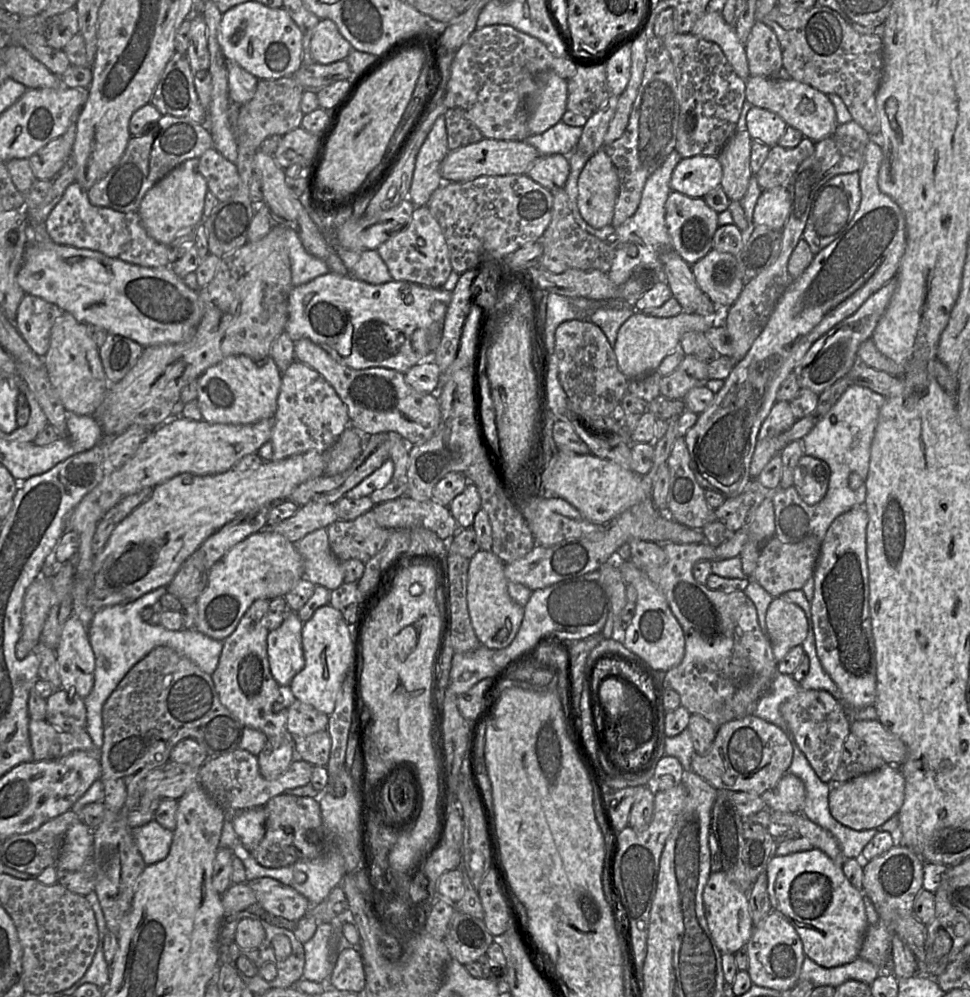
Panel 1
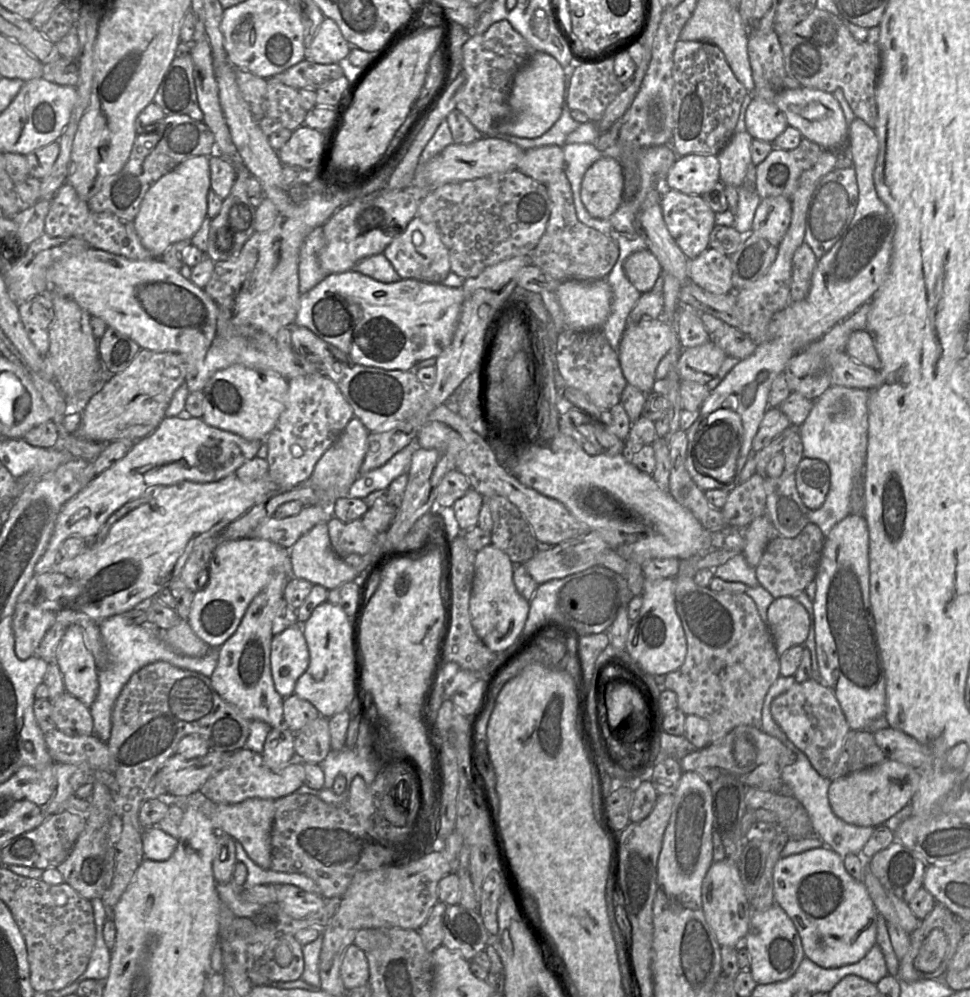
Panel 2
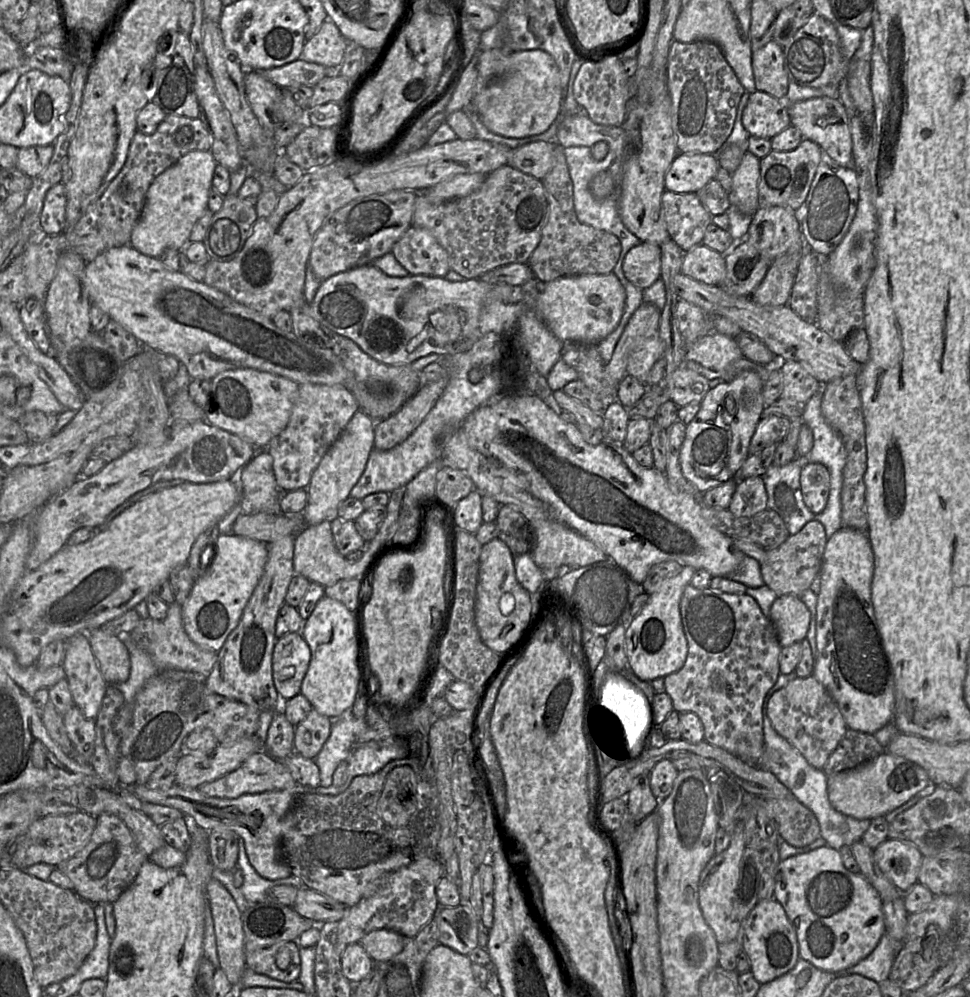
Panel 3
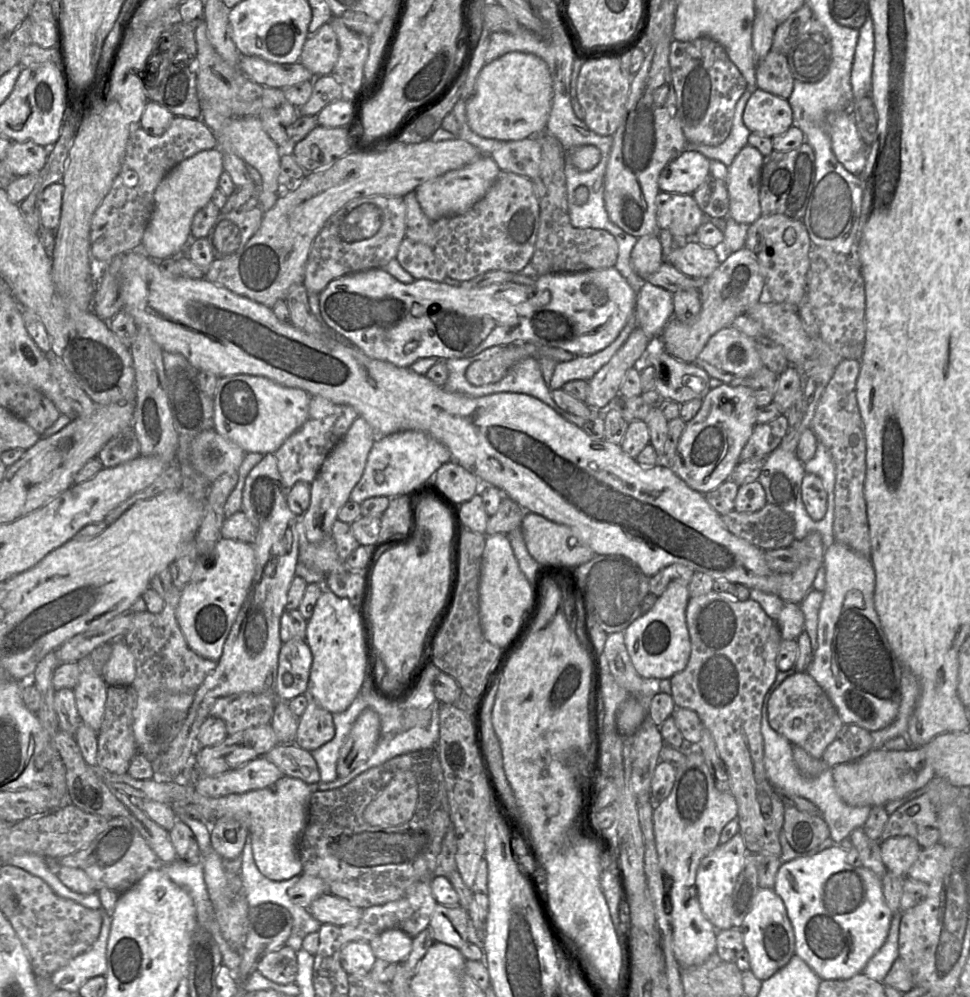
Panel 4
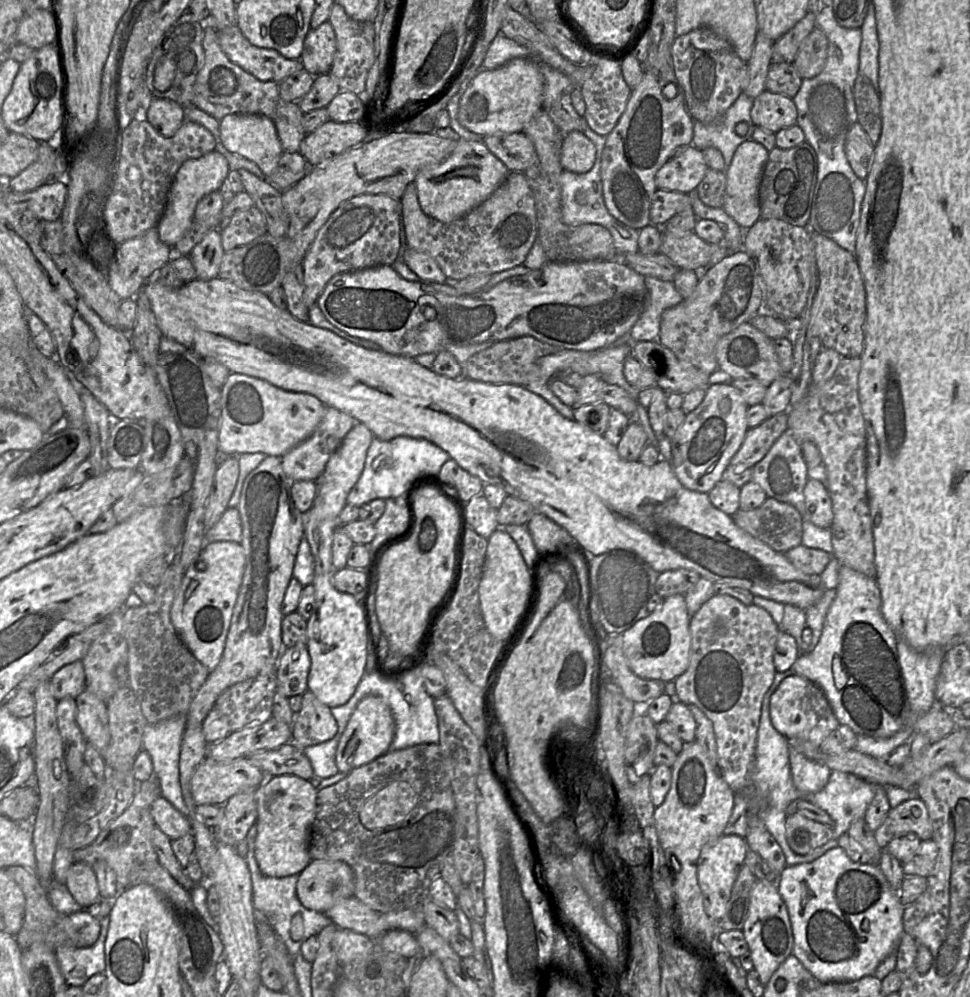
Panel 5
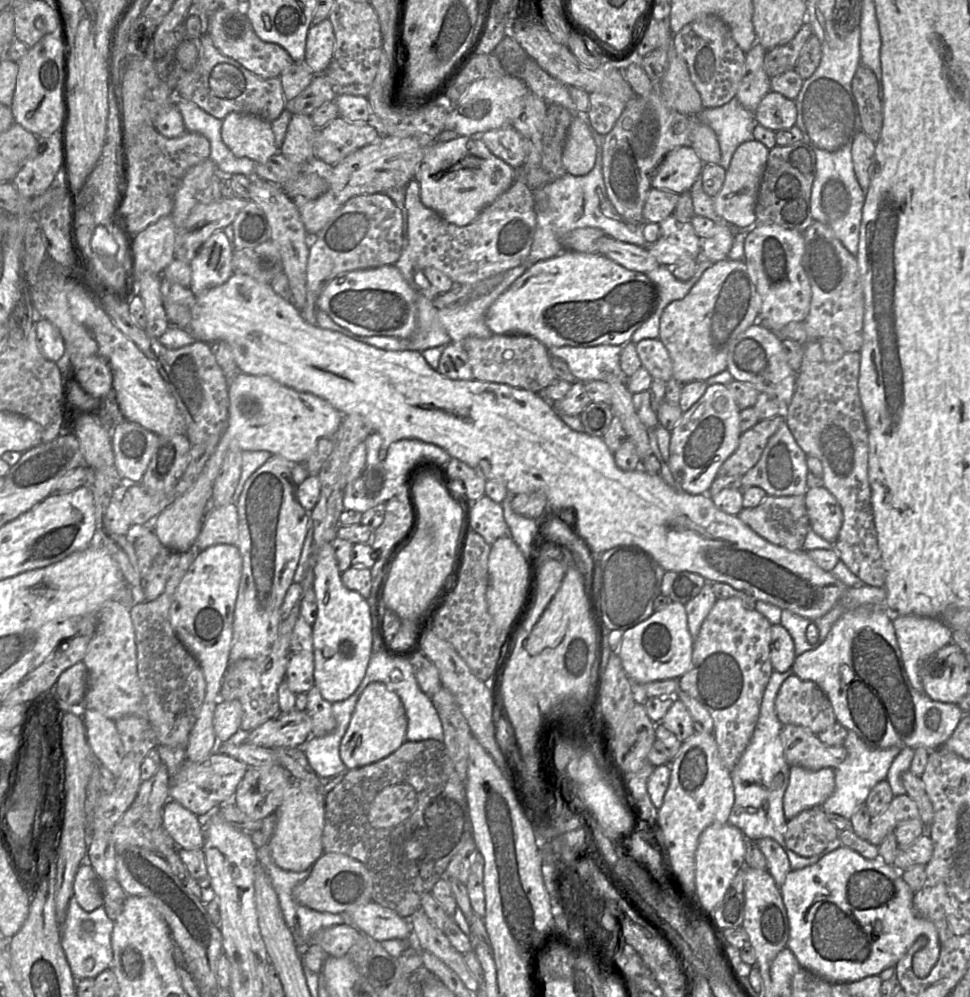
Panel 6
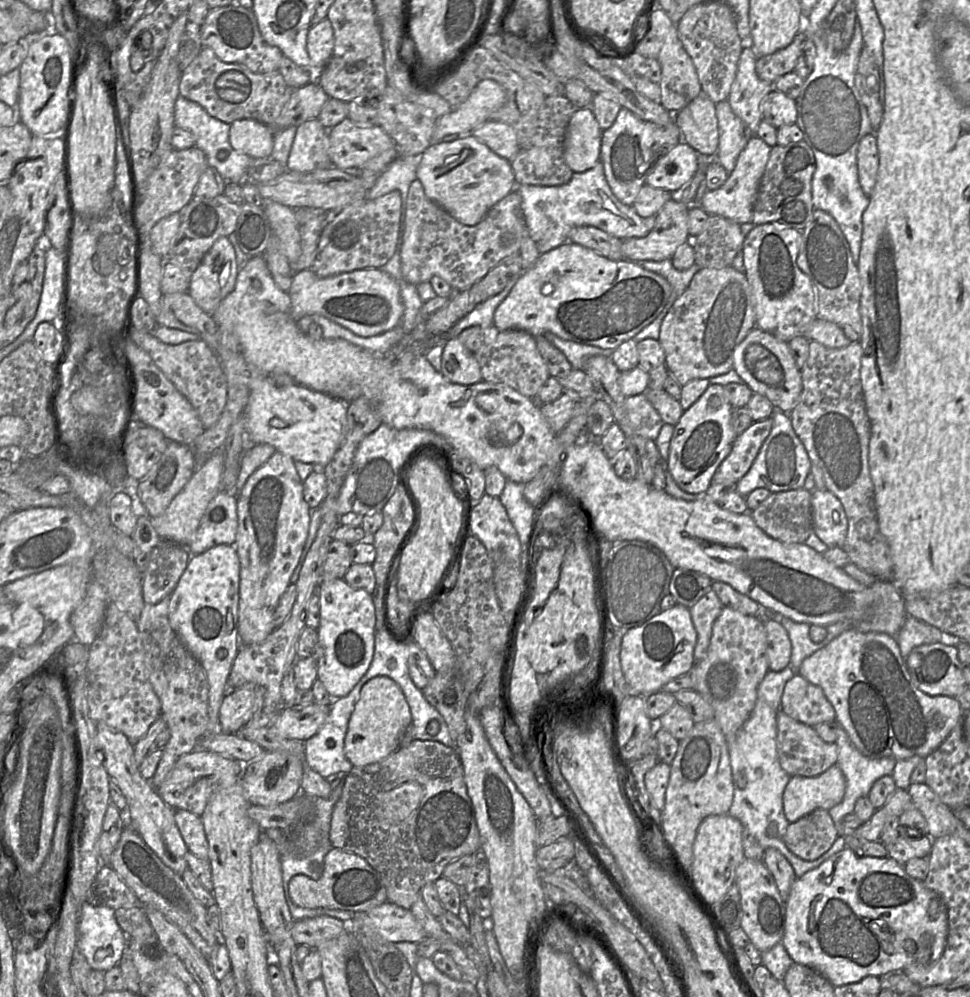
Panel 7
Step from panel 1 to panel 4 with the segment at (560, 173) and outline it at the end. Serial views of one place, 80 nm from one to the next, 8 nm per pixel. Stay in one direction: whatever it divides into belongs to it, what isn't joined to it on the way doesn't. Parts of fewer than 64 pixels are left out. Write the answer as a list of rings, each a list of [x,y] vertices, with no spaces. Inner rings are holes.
[[[535,136],[522,140],[506,141],[490,156],[501,171],[513,172],[532,180],[539,173],[541,145]]]

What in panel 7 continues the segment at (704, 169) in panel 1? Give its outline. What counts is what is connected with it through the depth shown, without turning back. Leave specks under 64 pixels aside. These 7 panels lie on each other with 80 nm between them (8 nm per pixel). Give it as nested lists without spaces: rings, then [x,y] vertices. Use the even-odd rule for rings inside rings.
[[[680,141],[656,160],[645,177],[645,184],[679,193],[700,165],[700,155],[687,143]]]

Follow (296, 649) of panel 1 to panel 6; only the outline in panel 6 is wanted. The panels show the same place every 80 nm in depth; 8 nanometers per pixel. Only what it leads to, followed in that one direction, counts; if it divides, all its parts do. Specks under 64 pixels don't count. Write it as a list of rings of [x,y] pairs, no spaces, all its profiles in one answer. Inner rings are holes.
[[[294,653],[287,666],[285,681],[295,694],[307,693],[314,686],[314,653]]]

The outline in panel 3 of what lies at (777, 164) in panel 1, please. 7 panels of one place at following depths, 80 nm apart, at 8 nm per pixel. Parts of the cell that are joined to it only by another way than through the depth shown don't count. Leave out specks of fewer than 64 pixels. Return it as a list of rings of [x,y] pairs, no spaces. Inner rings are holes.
[[[803,138],[794,150],[771,150],[767,156],[760,159],[759,207],[781,206],[797,212],[808,195],[812,180],[821,161],[821,156],[822,148],[817,143]]]

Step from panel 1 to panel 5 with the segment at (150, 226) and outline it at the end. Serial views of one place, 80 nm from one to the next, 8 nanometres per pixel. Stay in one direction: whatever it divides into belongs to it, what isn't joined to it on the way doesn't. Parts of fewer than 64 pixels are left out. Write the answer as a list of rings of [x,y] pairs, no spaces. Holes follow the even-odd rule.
[[[212,151],[197,159],[185,161],[176,173],[171,184],[164,214],[157,224],[160,240],[171,248],[180,241],[190,229],[198,202],[206,195],[219,191],[230,172],[224,155]]]

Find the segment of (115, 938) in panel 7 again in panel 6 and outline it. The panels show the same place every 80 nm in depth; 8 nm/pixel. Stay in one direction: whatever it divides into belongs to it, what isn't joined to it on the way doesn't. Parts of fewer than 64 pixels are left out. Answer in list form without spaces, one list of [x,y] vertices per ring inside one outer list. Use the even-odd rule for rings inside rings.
[[[74,896],[70,899],[65,920],[60,926],[60,942],[71,972],[77,981],[95,978],[110,968],[113,959],[111,936],[114,922],[108,917],[103,906],[93,911],[86,911],[77,903]],[[86,920],[93,921],[94,929],[92,931],[83,929],[83,922]]]

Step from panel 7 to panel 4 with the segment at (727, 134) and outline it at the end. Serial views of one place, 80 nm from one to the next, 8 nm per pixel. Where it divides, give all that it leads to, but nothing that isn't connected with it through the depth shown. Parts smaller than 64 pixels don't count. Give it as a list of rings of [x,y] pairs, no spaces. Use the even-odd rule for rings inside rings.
[[[746,89],[737,101],[731,131],[721,144],[717,146],[689,144],[687,148],[703,154],[709,160],[718,160],[729,167],[736,155],[747,145],[748,137],[752,133],[743,122],[743,112],[751,94],[751,91]]]

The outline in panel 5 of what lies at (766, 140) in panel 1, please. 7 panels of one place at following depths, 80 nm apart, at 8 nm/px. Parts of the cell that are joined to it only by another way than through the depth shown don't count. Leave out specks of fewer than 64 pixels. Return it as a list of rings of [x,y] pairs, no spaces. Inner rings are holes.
[[[768,90],[754,98],[750,115],[755,126],[774,134],[797,122],[797,108],[793,99]]]

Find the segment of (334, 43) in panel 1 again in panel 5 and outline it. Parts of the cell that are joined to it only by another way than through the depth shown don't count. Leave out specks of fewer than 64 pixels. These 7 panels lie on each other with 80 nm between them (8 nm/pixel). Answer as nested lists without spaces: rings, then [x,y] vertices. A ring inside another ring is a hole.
[[[329,21],[310,29],[303,43],[299,60],[312,76],[329,73],[336,52],[336,36]]]

